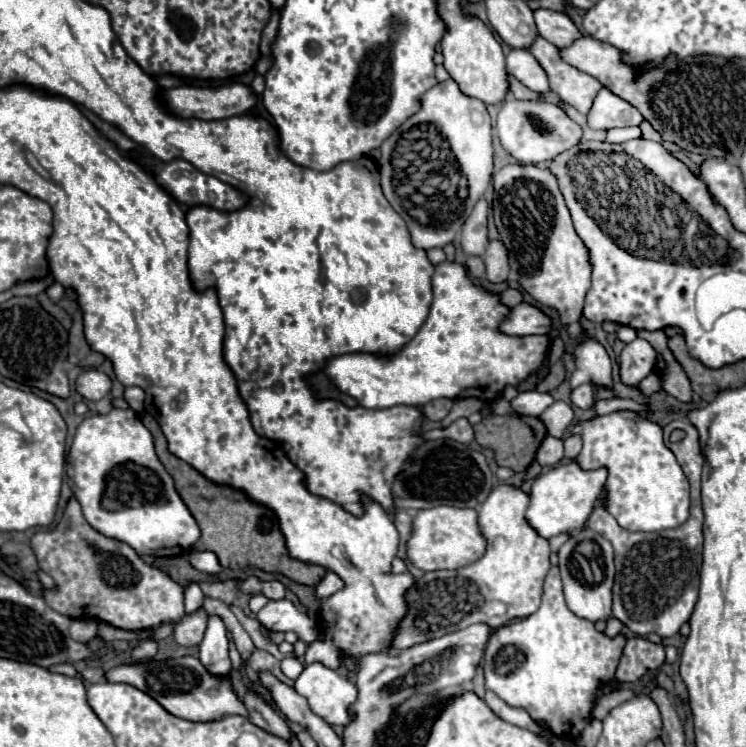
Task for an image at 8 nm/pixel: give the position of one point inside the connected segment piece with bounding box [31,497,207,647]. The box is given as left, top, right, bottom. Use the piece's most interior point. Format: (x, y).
(99, 577)

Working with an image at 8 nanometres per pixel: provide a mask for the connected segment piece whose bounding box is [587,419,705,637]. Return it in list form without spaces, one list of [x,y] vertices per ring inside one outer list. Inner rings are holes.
[[[675,419],[663,427],[665,447],[671,449],[683,467],[691,483],[691,517],[675,527],[659,533],[633,533],[623,529],[617,519],[605,509],[603,503],[597,503],[587,527],[601,533],[611,541],[615,549],[615,585],[613,585],[613,615],[629,627],[635,635],[657,633],[661,637],[671,637],[679,633],[681,625],[687,623],[693,615],[697,597],[699,597],[699,571],[701,571],[701,551],[703,551],[703,509],[701,509],[701,469],[705,463],[699,433],[693,423],[687,419]],[[673,429],[683,429],[687,437],[683,441],[671,443],[669,435]]]

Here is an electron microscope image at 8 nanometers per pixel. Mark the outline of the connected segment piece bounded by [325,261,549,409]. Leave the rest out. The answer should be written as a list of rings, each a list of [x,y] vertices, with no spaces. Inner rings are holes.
[[[441,263],[435,267],[433,275],[433,303],[427,321],[419,329],[419,333],[403,347],[397,355],[385,359],[379,355],[367,355],[367,353],[351,353],[333,357],[325,365],[325,373],[335,381],[335,385],[355,397],[359,405],[367,409],[387,409],[395,405],[425,405],[433,399],[461,399],[461,397],[475,397],[483,403],[493,403],[501,397],[503,389],[507,385],[517,387],[521,381],[525,381],[531,373],[539,371],[543,367],[543,361],[547,357],[549,349],[549,335],[527,335],[527,337],[515,337],[507,335],[499,329],[499,325],[509,317],[511,309],[501,303],[501,297],[497,293],[485,291],[477,287],[463,265],[459,263]]]

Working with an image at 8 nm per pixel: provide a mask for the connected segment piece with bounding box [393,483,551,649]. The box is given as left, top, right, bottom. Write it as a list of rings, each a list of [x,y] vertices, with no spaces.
[[[503,483],[491,491],[487,501],[479,507],[479,525],[487,537],[487,553],[463,569],[425,573],[419,583],[415,583],[415,593],[411,589],[407,591],[409,613],[395,635],[395,649],[407,649],[479,621],[497,629],[539,609],[551,547],[545,537],[539,537],[539,533],[531,529],[525,517],[527,505],[529,495],[519,487]]]

